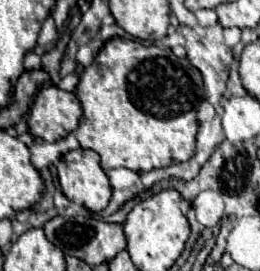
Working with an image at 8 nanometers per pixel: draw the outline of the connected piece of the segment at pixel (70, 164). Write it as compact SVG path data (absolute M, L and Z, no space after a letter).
M70 150L58 162L58 180L64 196L74 204L100 212L108 206L112 188L94 150Z

